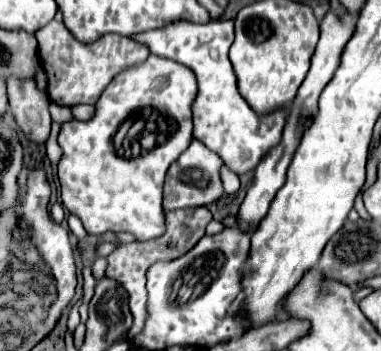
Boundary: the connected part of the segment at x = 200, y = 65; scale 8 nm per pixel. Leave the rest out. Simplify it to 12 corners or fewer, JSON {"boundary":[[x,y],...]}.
{"boundary":[[233,22],[139,34],[197,76],[193,136],[235,174],[281,140],[289,110],[257,116],[229,60]]}

